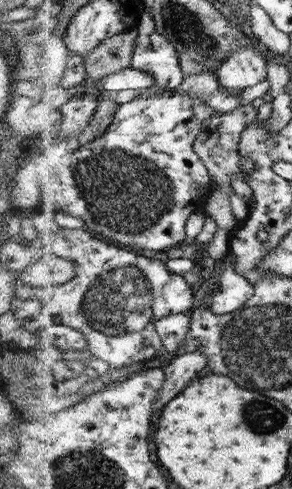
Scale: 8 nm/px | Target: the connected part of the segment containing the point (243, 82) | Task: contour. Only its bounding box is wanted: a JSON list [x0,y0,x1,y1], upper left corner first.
[217,49,270,91]

